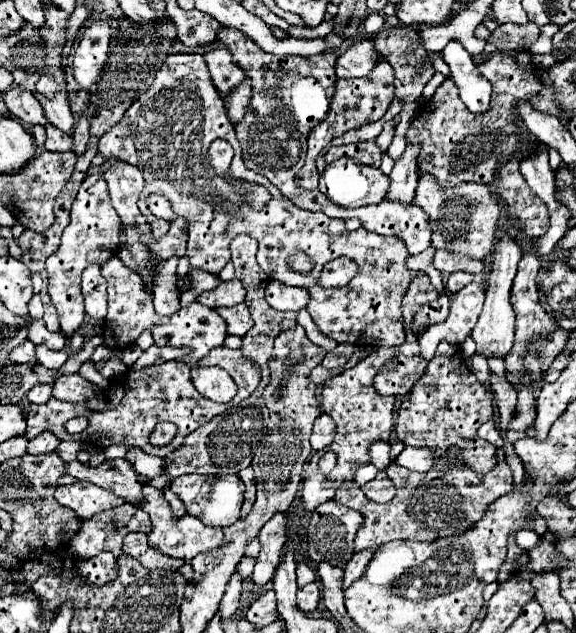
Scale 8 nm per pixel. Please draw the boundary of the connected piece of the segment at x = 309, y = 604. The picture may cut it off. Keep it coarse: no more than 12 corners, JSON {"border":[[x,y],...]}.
{"border":[[317,583],[299,587],[297,605],[305,613],[317,609]]}

